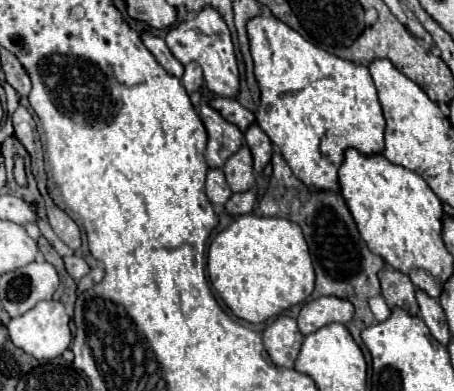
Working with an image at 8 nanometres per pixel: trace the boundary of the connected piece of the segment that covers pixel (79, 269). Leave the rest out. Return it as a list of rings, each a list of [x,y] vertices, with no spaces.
[[[78,255],[64,257],[64,265],[66,265],[66,271],[74,277],[74,281],[80,281],[80,277],[84,277],[90,271],[88,263],[82,257],[78,257]]]

